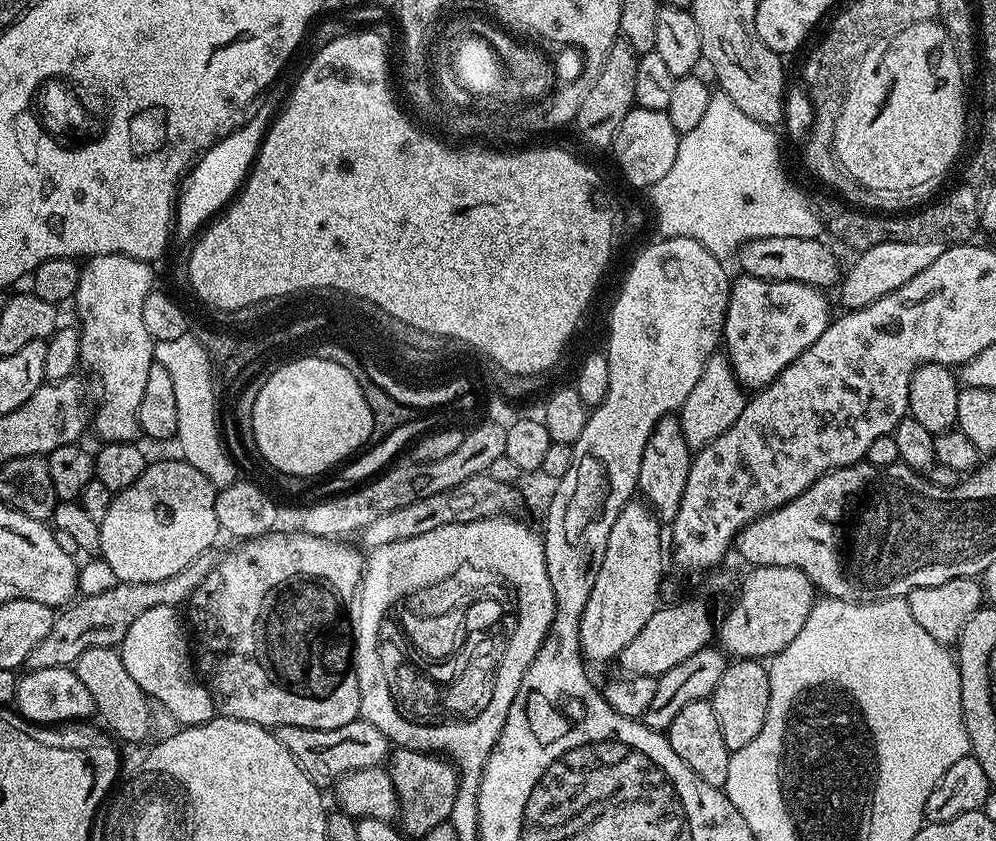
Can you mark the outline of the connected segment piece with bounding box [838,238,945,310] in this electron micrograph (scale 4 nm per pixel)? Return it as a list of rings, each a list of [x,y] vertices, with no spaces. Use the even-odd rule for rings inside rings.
[[[921,238],[919,240],[906,239],[902,242],[882,242],[878,246],[870,246],[870,250],[859,253],[852,266],[847,267],[846,275],[838,285],[840,300],[845,309],[865,308],[878,298],[898,290],[898,286],[906,286],[910,278],[922,274],[926,266],[930,266],[944,253],[945,245],[936,238]]]

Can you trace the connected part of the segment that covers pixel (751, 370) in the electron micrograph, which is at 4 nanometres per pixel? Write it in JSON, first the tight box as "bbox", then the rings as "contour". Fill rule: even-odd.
{"bbox":[722,275,834,390],"contour":[[[745,275],[739,279],[728,293],[722,348],[728,351],[726,359],[737,381],[745,389],[759,390],[774,382],[794,358],[822,338],[834,312],[828,309],[828,300],[824,297],[827,295],[811,284]]]}

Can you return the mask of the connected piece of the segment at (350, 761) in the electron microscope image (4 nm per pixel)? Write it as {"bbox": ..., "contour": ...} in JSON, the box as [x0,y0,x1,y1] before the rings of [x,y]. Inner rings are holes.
{"bbox":[274,719,390,790],"contour":[[[356,719],[346,722],[338,730],[314,730],[306,726],[278,726],[274,730],[278,742],[290,750],[290,758],[298,762],[298,766],[308,775],[310,782],[324,790],[326,786],[335,785],[348,772],[381,767],[390,755],[390,741],[378,726],[370,726],[370,722]]]}

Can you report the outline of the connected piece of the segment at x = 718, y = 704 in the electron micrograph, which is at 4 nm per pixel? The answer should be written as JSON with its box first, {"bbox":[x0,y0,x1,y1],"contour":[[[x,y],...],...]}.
{"bbox":[710,659,770,753],"contour":[[[733,659],[722,678],[718,678],[718,686],[714,686],[710,703],[718,717],[718,727],[722,729],[722,739],[726,742],[728,751],[733,753],[742,750],[742,746],[750,746],[750,742],[754,742],[754,738],[758,738],[762,731],[762,722],[766,722],[770,706],[767,667],[758,660]]]}

